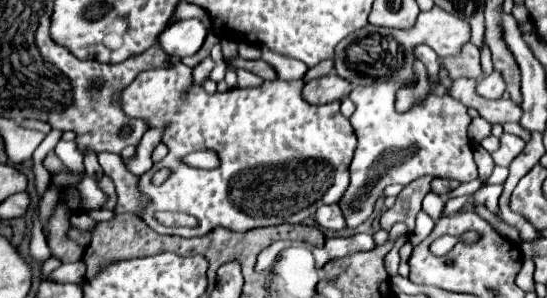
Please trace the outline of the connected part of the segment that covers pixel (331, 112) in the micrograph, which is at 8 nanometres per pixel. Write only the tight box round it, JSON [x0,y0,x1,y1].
[121,56,357,238]

